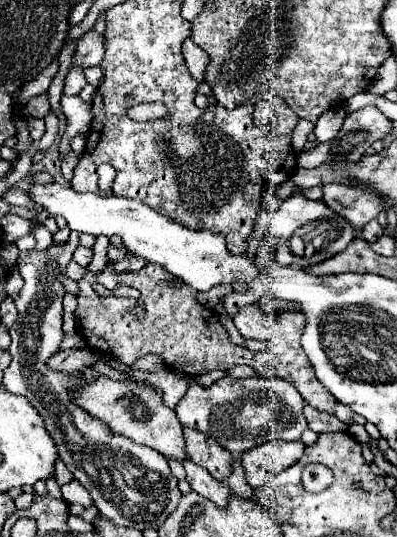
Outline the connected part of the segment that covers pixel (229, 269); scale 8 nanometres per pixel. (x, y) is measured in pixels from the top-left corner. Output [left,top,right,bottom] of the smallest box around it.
[27,184,257,292]

